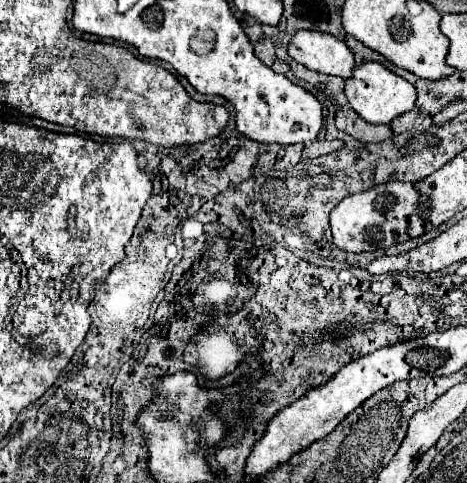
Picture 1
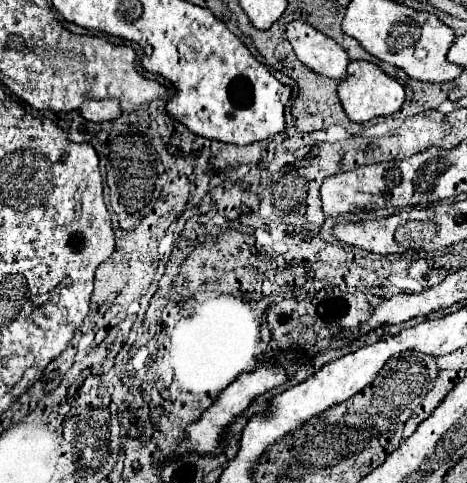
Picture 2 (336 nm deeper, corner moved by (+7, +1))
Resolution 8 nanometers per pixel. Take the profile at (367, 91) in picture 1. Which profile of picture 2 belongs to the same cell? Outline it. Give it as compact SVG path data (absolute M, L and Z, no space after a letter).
M350 61L348 77L338 83L338 97L348 119L354 123L364 123L374 117L398 113L404 105L406 93L404 87L394 77L386 75L378 65L368 61Z

